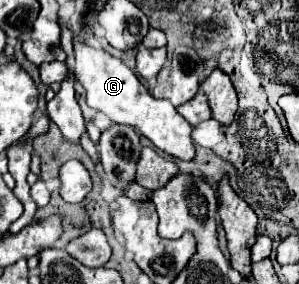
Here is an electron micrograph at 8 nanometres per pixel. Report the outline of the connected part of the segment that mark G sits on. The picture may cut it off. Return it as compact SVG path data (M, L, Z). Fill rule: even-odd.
M74 42L74 74L86 90L86 102L90 108L106 114L116 124L128 124L146 136L158 150L178 160L192 160L196 154L192 142L192 126L176 112L168 100L156 100L138 80L138 76L118 58L110 56L102 48Z

